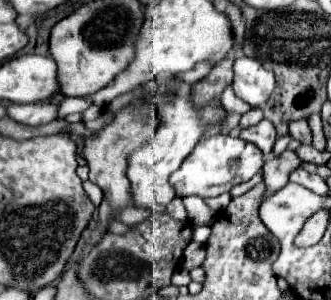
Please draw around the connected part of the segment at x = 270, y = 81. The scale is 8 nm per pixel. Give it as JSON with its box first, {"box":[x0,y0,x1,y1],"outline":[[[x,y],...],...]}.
{"box":[231,56,275,108],"outline":[[[239,56],[235,60],[233,72],[235,72],[235,78],[231,86],[235,90],[235,96],[253,108],[255,106],[263,108],[275,88],[273,72],[263,68],[261,62],[247,56]]]}

